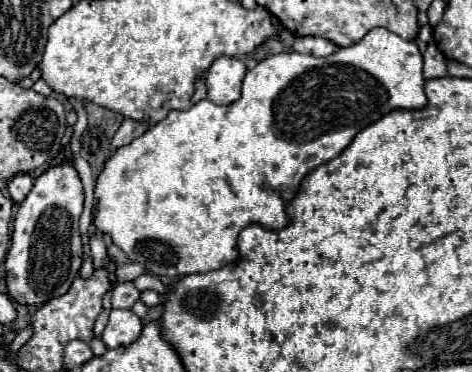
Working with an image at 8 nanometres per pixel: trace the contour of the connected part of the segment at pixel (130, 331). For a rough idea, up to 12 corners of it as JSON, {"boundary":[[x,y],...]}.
{"boundary":[[112,310],[102,332],[106,348],[130,346],[142,332],[132,310]]}

